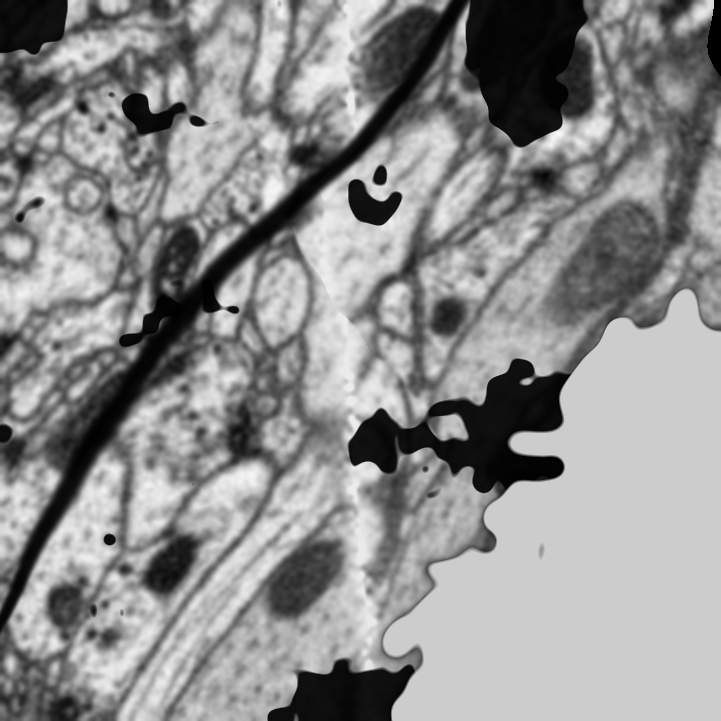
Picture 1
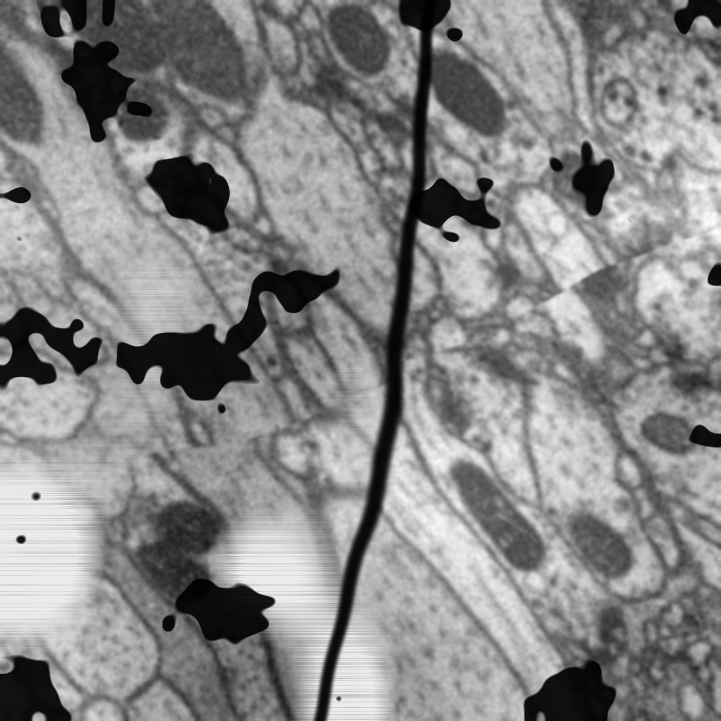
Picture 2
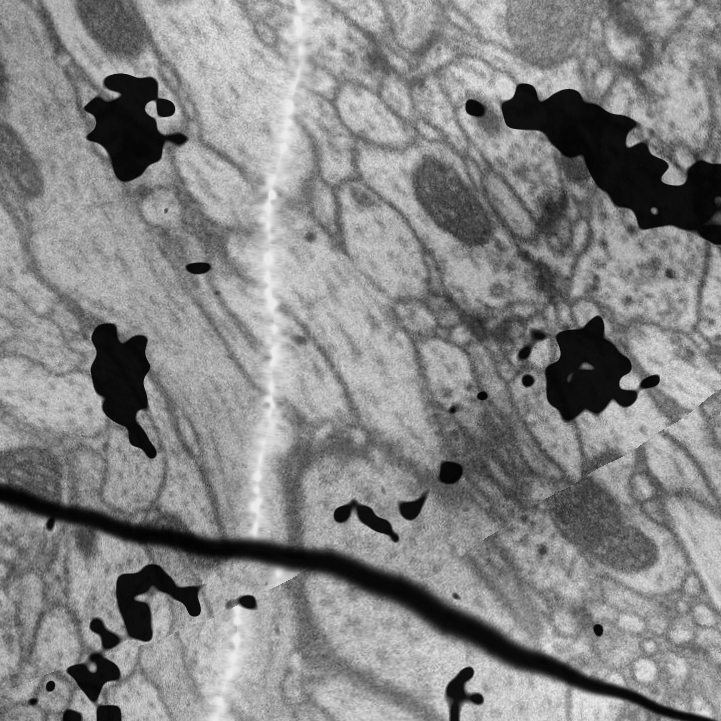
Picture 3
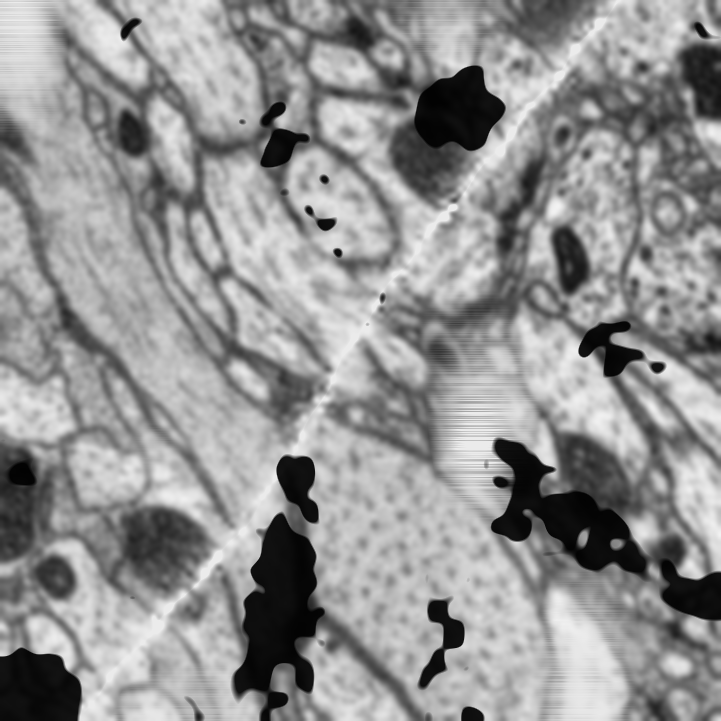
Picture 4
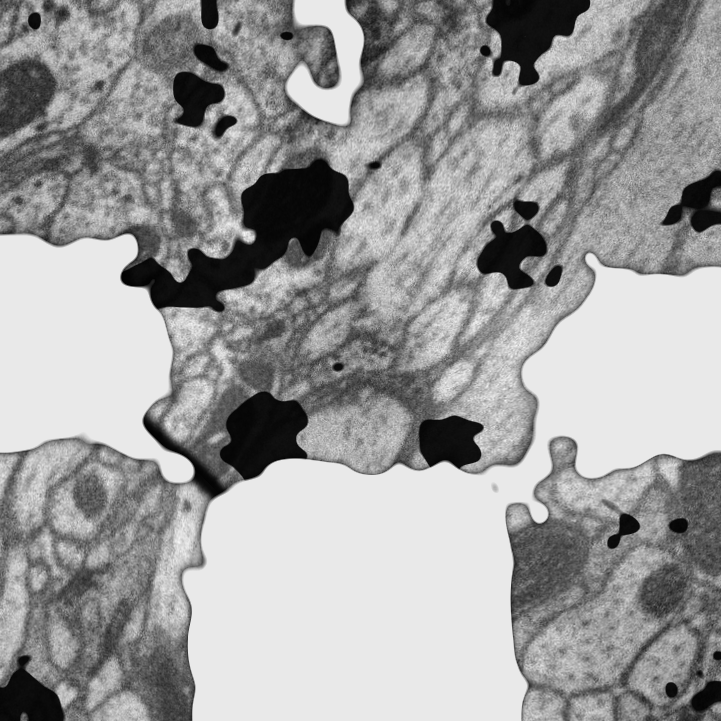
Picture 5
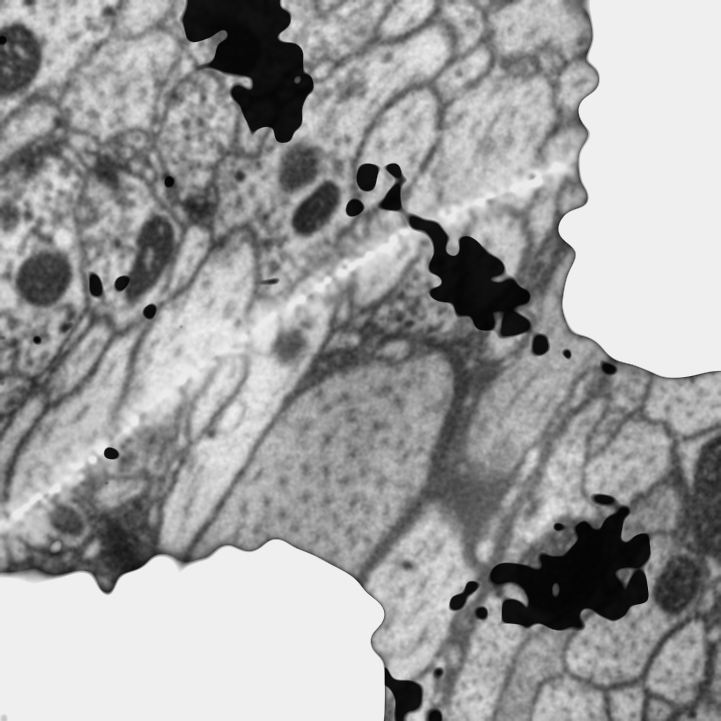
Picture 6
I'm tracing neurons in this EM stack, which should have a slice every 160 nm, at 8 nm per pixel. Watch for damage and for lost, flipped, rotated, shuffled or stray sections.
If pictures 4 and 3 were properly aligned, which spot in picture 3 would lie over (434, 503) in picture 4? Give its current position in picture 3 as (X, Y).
(461, 502)

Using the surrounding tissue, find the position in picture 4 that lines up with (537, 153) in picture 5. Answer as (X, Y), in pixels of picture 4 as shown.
(173, 134)

